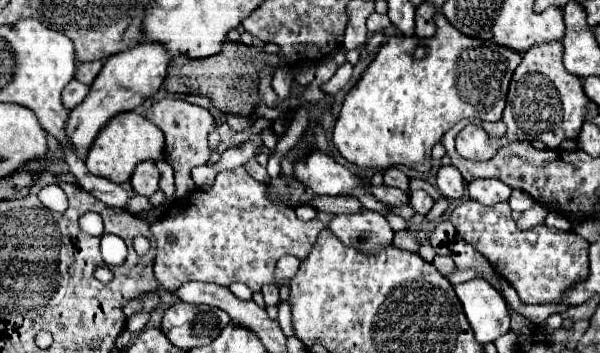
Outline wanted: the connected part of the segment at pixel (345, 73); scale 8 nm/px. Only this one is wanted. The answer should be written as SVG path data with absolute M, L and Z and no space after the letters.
M349 63L341 65L341 67L337 69L337 73L335 73L327 83L321 85L321 91L323 91L325 95L335 95L341 87L347 85L347 81L349 81L349 77L351 77L351 69L353 69L353 65L349 65Z

